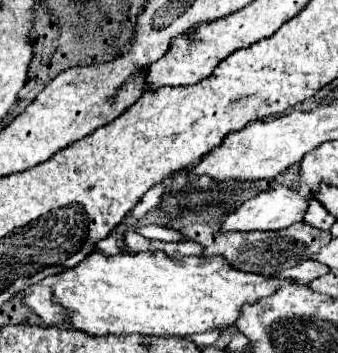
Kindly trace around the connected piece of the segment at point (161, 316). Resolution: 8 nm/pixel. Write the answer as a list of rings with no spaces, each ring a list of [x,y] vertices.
[[[100,251],[88,255],[74,269],[60,275],[60,281],[52,287],[54,301],[70,309],[70,325],[88,335],[162,335],[162,337],[186,337],[192,333],[218,331],[224,333],[236,325],[246,303],[254,303],[262,297],[270,297],[282,285],[292,281],[280,277],[268,277],[260,273],[238,271],[228,265],[224,257],[184,257],[172,259],[166,253],[118,253],[104,257]]]

